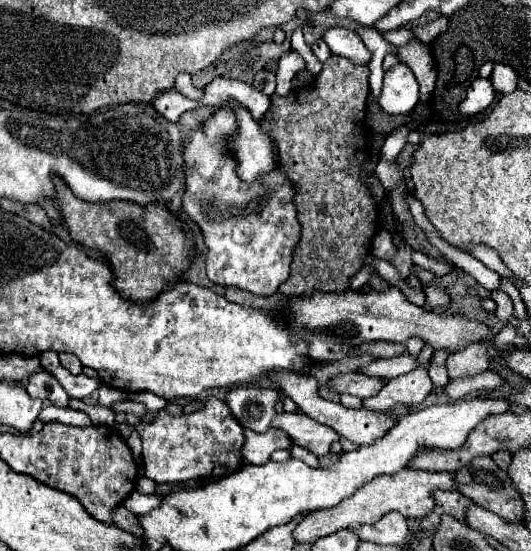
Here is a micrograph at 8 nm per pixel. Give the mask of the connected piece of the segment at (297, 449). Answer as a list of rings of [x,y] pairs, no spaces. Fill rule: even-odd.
[[[294,445],[291,449],[291,455],[294,458],[304,461],[304,463],[310,465],[310,467],[314,467],[314,468],[320,467],[318,458],[304,447]]]

